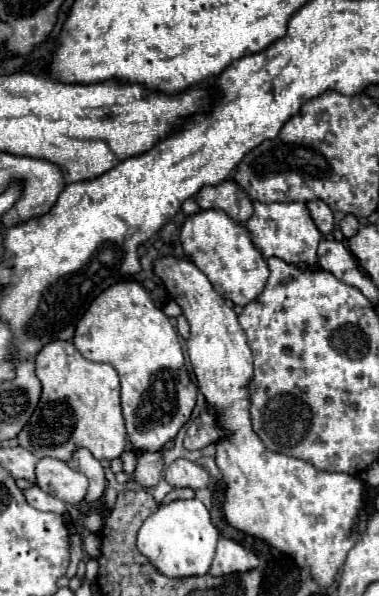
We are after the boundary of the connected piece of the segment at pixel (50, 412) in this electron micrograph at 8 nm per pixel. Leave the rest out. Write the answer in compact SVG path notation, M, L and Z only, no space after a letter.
M64 340L48 342L46 346L42 346L42 350L34 356L34 366L36 366L36 376L42 384L42 394L30 422L18 434L18 444L30 450L36 458L52 456L58 460L68 460L72 452L78 448L88 448L92 456L98 460L118 458L126 446L126 428L120 408L120 382L116 370L110 364L86 360L74 348L72 342L64 342Z

